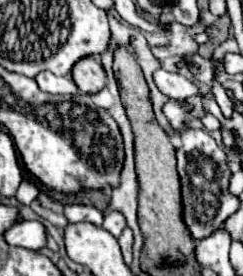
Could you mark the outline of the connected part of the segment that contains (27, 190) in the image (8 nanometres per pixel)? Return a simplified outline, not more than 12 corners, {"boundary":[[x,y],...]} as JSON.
{"boundary":[[24,176],[16,198],[30,206],[40,194],[38,184]]}

